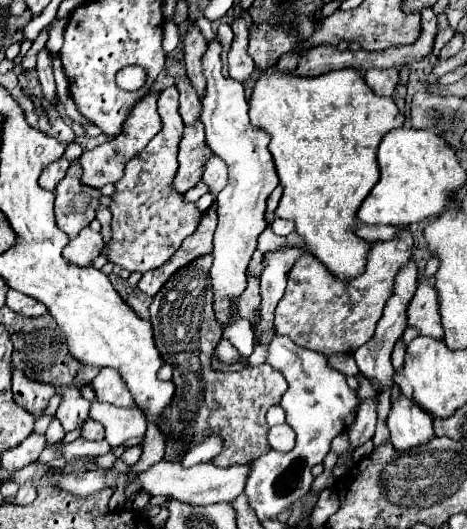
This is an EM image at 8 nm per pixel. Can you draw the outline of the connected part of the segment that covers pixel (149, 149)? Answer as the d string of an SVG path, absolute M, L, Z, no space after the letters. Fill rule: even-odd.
M176 86L164 88L158 98L158 114L162 118L162 130L138 152L124 168L124 176L116 182L112 194L112 224L110 240L104 244L102 254L108 262L128 270L128 272L148 272L164 262L178 250L184 238L194 234L202 212L194 202L184 202L182 194L174 190L174 174L178 170L178 144L182 138L184 122L178 114L178 90Z

